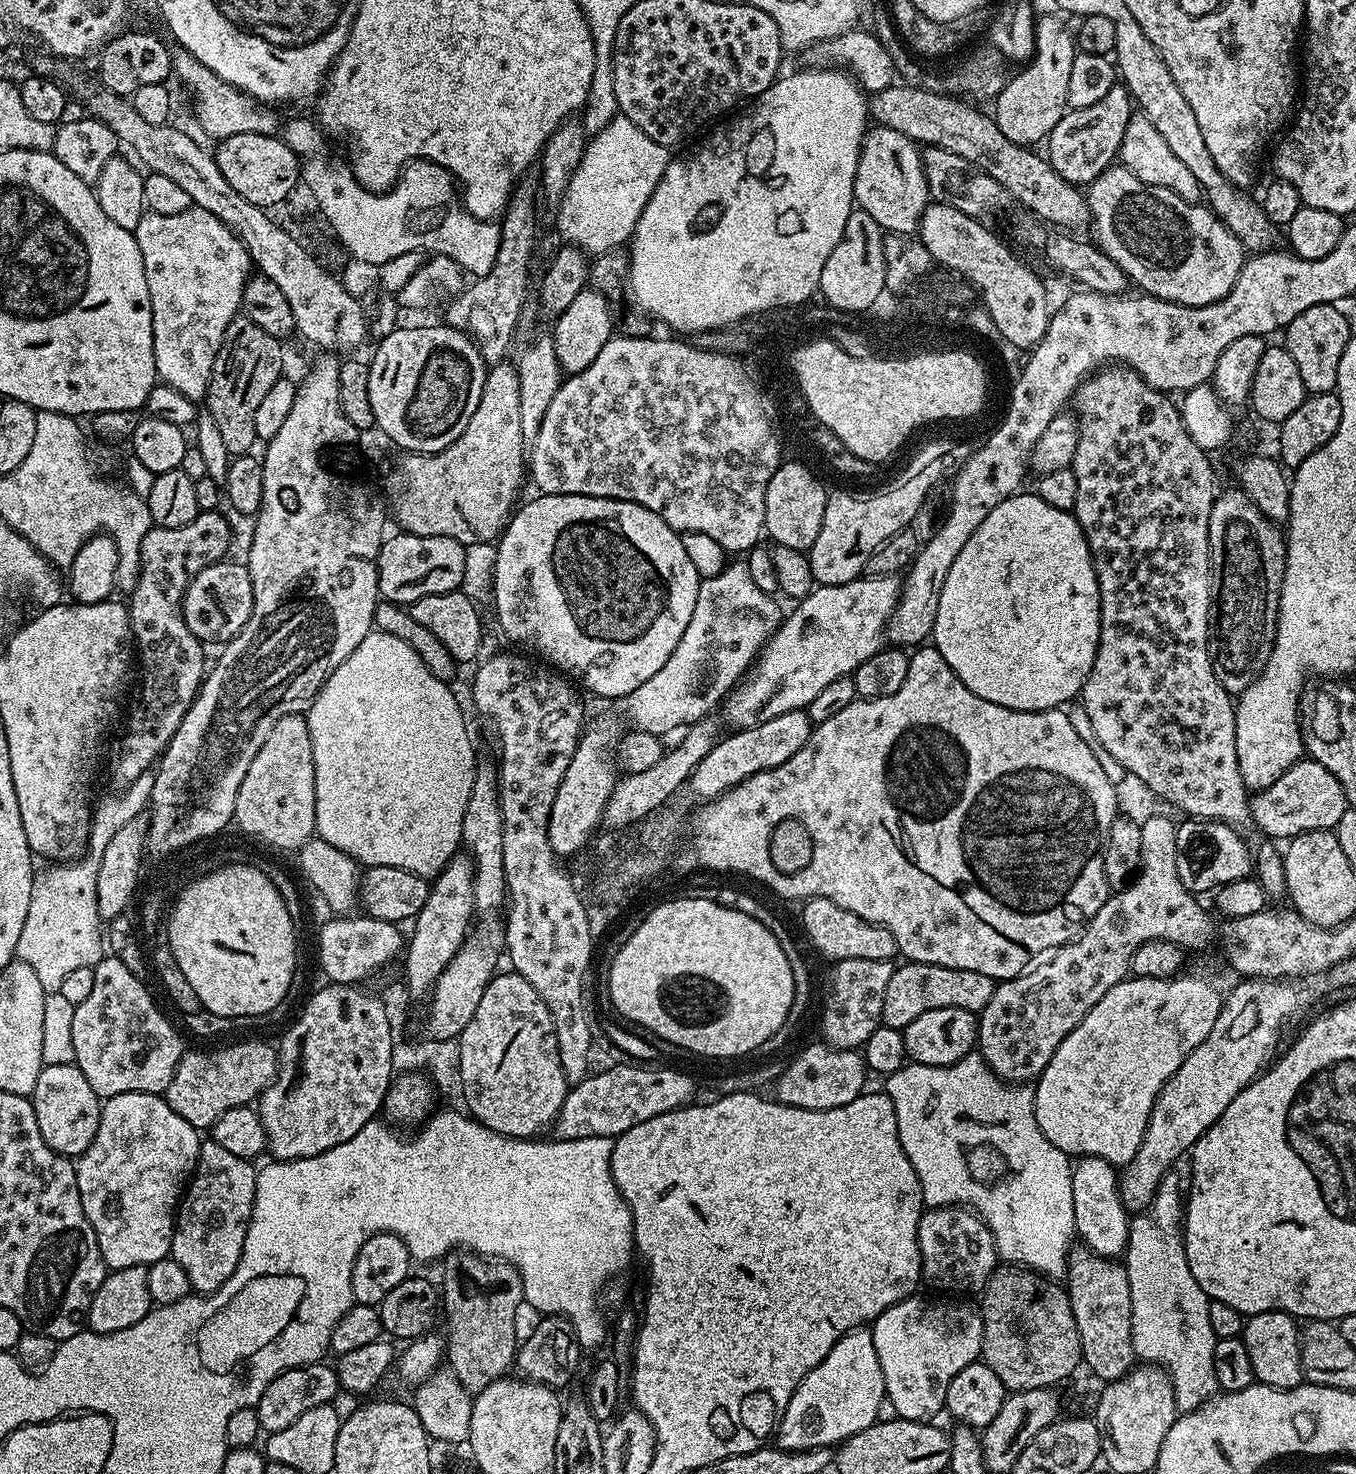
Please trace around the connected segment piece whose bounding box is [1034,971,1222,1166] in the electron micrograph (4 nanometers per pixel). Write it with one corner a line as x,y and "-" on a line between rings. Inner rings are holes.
1187,972
1169,980
1132,976
1106,990
1094,1010
1062,1038
1058,1050
1054,1050
1050,1062
1046,1062
1042,1074
1036,1077
1034,1110
1038,1126
1069,1158
1093,1156
1114,1166
1123,1166
1138,1154
1156,1095
1178,1066
1186,1062
1190,1050
1195,1050
1210,1035
1214,1022
1218,1022
1222,992
1220,996
1210,977
1200,972

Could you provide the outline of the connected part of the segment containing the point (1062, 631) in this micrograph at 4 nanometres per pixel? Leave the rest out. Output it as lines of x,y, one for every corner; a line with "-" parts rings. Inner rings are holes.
1017,494
1004,500
990,514
986,514
984,524
970,534
970,542
962,546
962,554
954,558
954,566
950,566
950,574
946,574
946,582
942,586
942,598
938,598
938,614
932,627
931,639
935,648
946,658
950,670
962,678
962,682
978,698
986,698
986,702
998,702
998,706
1006,706
1010,710
1023,712
1041,712
1047,708
1060,708
1075,701
1083,693
1084,683
1090,674
1090,666
1094,666
1094,658
1098,650
1100,637
1100,591
1096,581
1096,571
1092,565
1092,555
1084,537
1084,531
1075,515
1066,510
1058,510
1058,506
1049,506
1035,494

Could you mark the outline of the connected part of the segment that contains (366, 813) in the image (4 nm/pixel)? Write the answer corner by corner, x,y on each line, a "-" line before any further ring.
375,630
369,632
366,638
362,638
362,642
358,642
356,649
351,652
342,662
342,666
334,669
328,680
321,686
320,692
316,695
316,699
312,702
312,707
307,709
306,719
308,729
310,730
310,738
312,739
312,749
314,750
314,794
316,795
316,832
319,839
330,842
330,846
334,846
338,850
342,850
350,858
354,858
357,864
367,866
368,868
377,868
378,866
390,866
391,868
401,868
407,872
413,872
425,878
435,878
442,869
450,863
453,856
457,855
462,848
462,817
466,815
466,802
470,802
470,790
474,786
474,770
478,753
472,749
472,736
468,733
468,724
464,721
464,712
460,709
460,704
456,701
456,696
451,692
449,685
445,681
434,678
434,674
430,674
430,670
426,670
426,662
422,662
422,658
418,658
418,654
414,654
414,650
410,650
410,646
406,646
406,642
402,642
402,638
394,638
394,634
386,634
385,632
377,632

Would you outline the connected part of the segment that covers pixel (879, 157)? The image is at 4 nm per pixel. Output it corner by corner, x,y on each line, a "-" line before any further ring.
881,126
869,127
858,158
858,170
854,174
854,204
855,207
866,210
874,222
888,234
912,234
920,227
922,214
930,203
926,174
924,173
924,157
915,140
899,133
898,130

